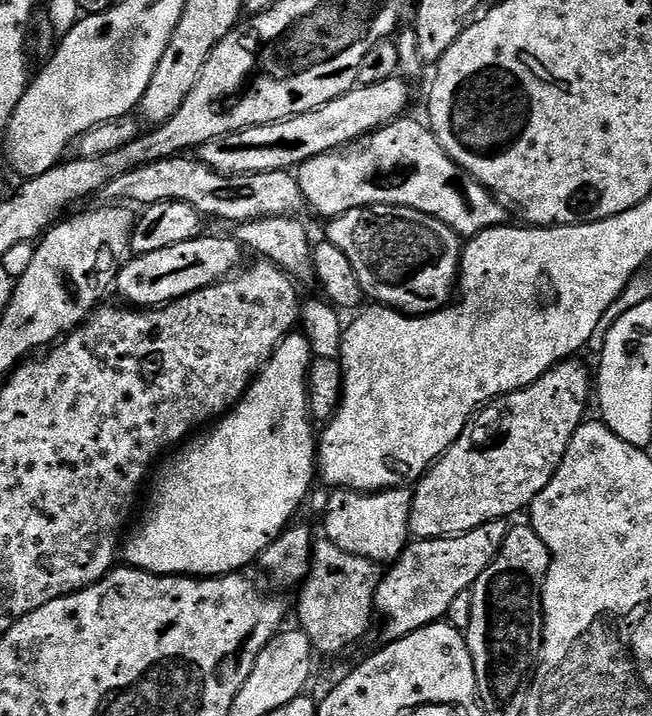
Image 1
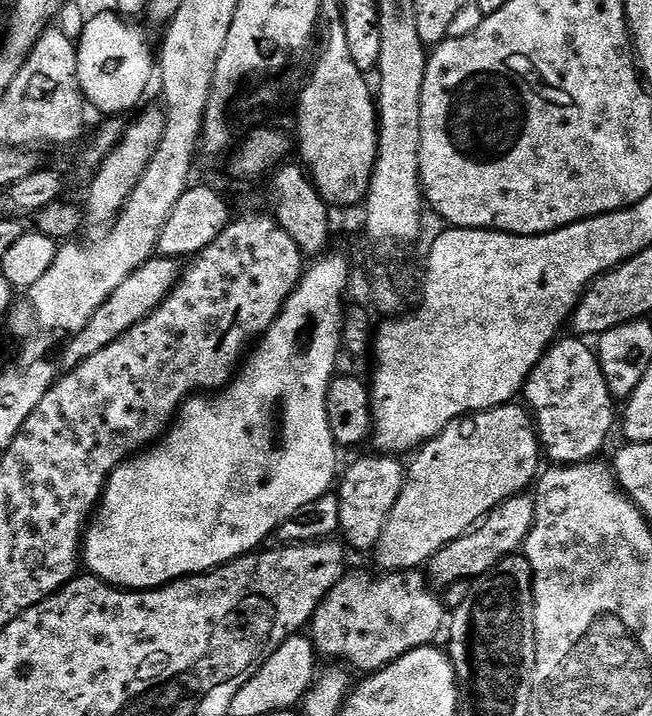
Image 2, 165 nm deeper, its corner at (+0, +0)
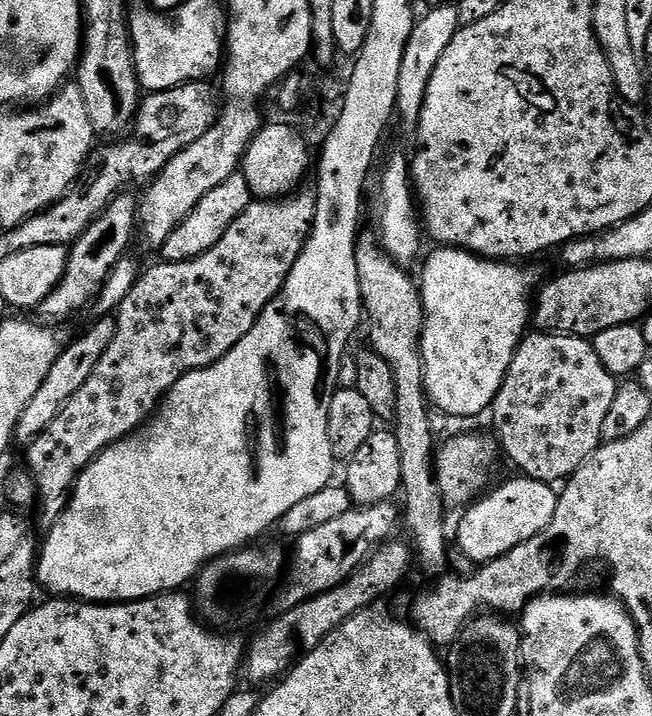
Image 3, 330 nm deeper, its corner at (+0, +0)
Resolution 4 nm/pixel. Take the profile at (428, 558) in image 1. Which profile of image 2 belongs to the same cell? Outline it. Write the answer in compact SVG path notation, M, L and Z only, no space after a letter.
M531 495L511 496L499 508L484 517L482 523L473 528L467 536L460 536L450 542L426 565L426 580L433 589L443 590L459 580L473 581L488 572L494 565L508 556L519 553L524 547L524 539L530 534L534 522L536 501Z

